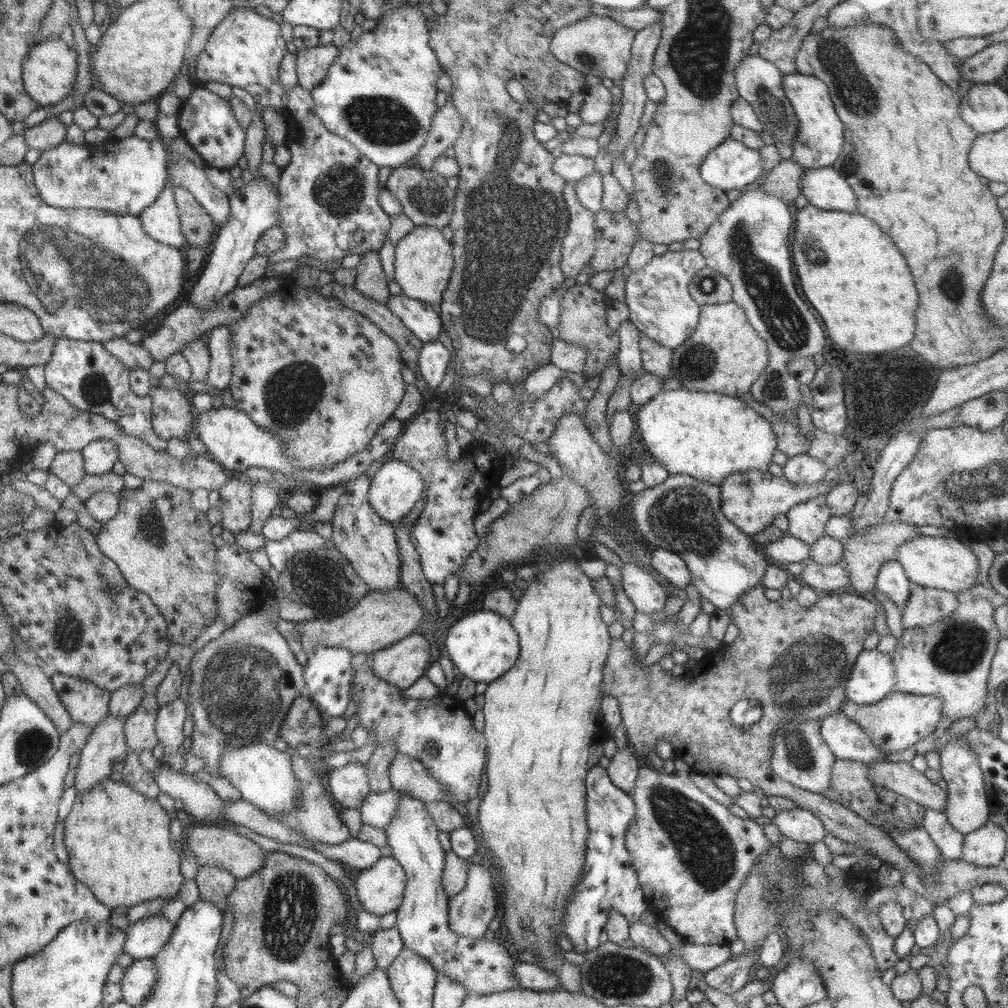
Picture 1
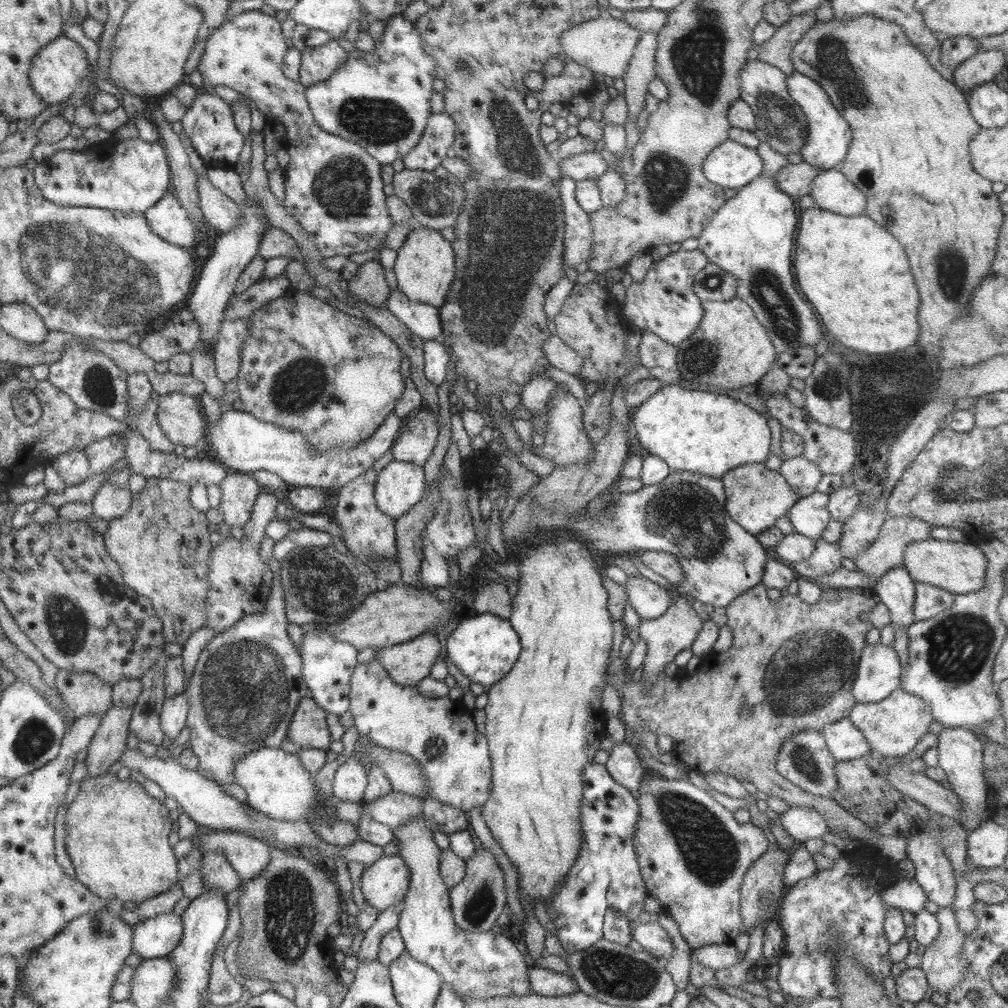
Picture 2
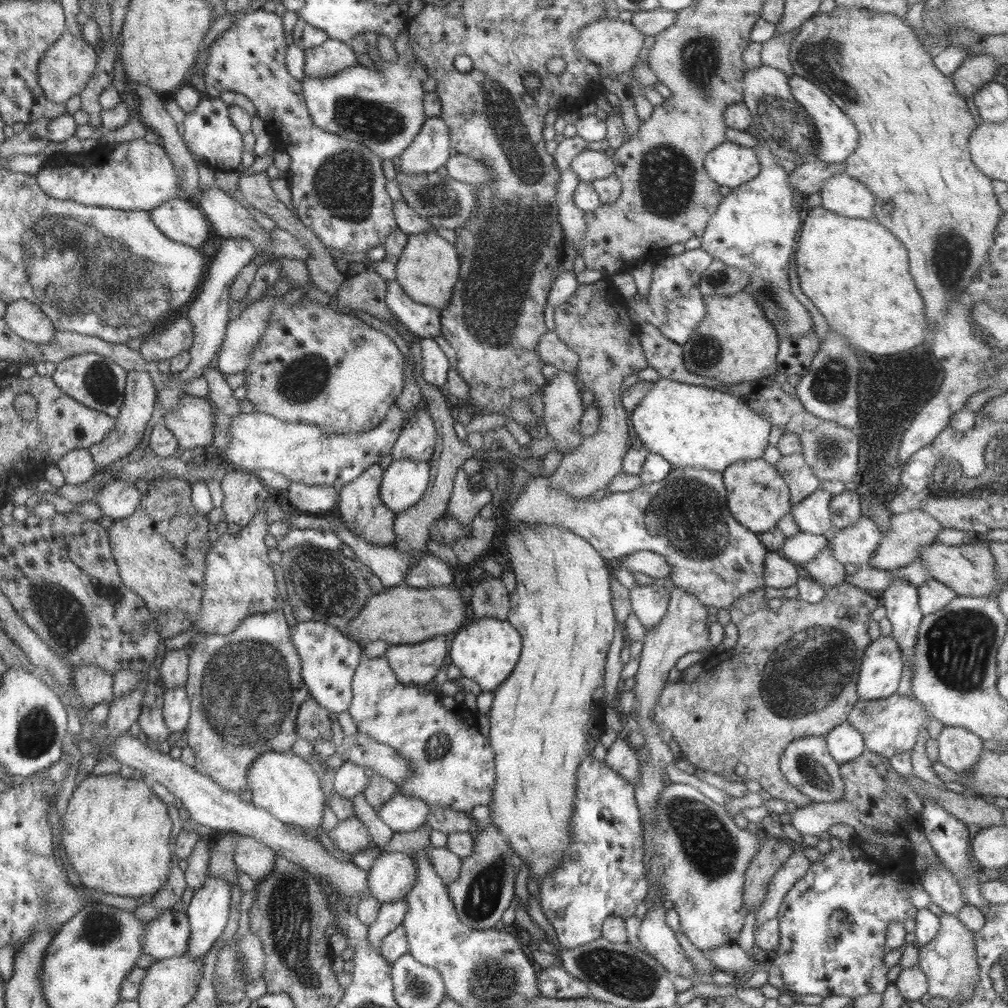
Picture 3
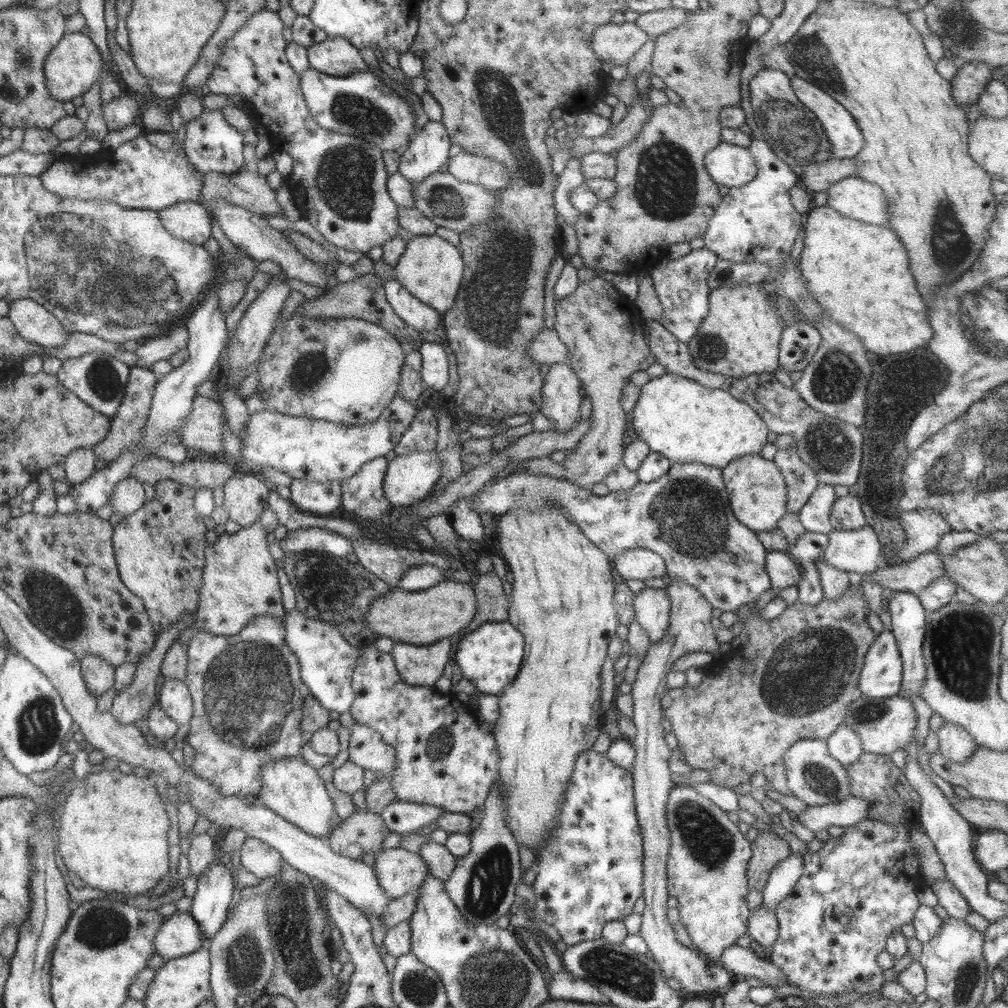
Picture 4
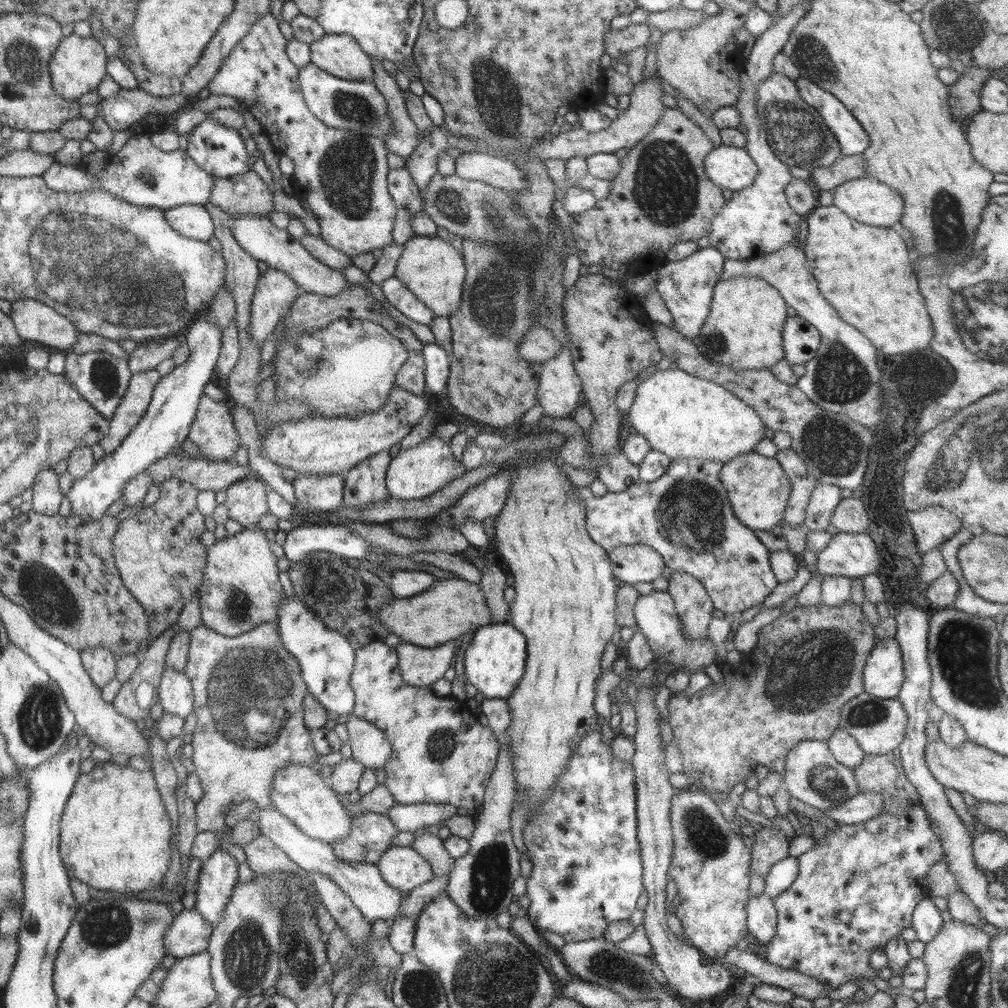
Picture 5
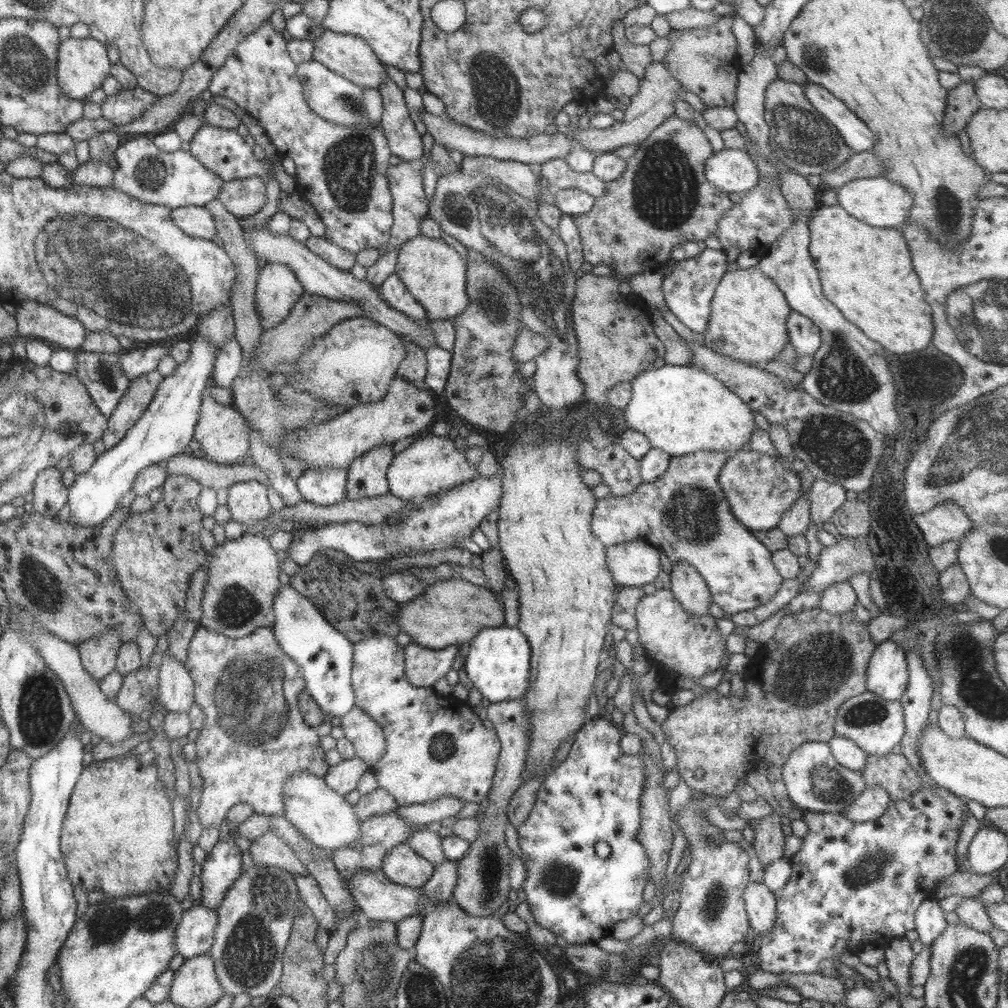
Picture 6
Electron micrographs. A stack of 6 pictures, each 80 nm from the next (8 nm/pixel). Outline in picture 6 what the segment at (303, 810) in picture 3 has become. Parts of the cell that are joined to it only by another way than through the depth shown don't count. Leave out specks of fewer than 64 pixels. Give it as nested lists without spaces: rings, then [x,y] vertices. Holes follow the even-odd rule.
[[[308,772],[290,776],[287,783],[284,784],[284,798],[287,798],[287,807],[284,808],[284,817],[314,845],[333,852],[334,850],[348,848],[348,846],[354,846],[354,844],[359,843],[360,835],[362,835],[363,832],[355,806],[351,806],[345,800],[344,796],[336,793],[331,786],[328,786],[323,777],[318,777],[315,776],[314,773]]]

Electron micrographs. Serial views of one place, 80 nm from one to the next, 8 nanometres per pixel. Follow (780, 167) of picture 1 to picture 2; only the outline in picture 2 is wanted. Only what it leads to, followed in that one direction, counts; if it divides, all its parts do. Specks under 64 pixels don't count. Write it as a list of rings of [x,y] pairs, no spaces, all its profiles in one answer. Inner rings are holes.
[[[807,162],[798,164],[788,163],[775,174],[777,187],[798,201],[802,196],[809,194],[812,179],[824,169],[812,166]]]

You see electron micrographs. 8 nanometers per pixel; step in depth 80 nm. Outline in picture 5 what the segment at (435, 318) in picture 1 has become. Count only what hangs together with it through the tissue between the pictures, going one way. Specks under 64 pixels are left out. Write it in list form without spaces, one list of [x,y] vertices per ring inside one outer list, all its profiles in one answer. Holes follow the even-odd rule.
[[[392,276],[379,285],[388,302],[400,311],[406,318],[430,327],[434,321],[434,312],[425,306],[396,277]]]

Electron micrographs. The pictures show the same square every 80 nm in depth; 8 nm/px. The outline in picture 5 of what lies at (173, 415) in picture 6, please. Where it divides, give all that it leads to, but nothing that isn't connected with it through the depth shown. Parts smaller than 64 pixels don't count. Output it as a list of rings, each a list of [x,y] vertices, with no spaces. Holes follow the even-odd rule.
[[[207,310],[201,312],[199,318],[184,334],[184,343],[190,357],[184,365],[160,377],[154,387],[150,404],[136,428],[112,454],[106,454],[102,461],[98,461],[84,478],[74,481],[65,495],[71,502],[72,514],[83,519],[101,519],[106,509],[121,498],[124,485],[130,479],[134,479],[158,459],[170,455],[173,448],[180,447],[188,439],[188,432],[191,431],[198,414],[199,400],[204,396],[203,388],[212,380],[216,360],[219,360],[219,354],[222,352],[223,332],[208,320],[208,314],[205,312]]]

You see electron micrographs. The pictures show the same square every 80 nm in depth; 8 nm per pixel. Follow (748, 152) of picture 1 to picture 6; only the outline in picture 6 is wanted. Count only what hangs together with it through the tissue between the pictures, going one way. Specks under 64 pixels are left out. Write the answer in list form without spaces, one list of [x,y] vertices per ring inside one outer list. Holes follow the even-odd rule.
[[[724,148],[714,152],[705,162],[706,178],[721,191],[744,194],[761,179],[758,165],[745,151]]]

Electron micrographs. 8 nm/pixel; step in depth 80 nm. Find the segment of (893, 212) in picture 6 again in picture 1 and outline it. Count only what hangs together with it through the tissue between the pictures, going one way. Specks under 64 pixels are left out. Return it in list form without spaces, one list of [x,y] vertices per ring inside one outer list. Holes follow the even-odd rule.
[[[833,166],[808,169],[800,181],[802,196],[822,210],[856,213],[856,193]]]

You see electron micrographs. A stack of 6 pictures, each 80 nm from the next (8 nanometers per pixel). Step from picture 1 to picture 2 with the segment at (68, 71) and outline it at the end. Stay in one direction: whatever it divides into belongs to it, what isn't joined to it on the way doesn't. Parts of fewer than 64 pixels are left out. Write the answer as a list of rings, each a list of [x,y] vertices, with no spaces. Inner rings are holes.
[[[59,36],[38,52],[38,56],[32,62],[30,79],[35,86],[36,94],[48,104],[64,103],[80,88],[82,75],[91,67],[86,59],[84,48],[76,41],[64,36]]]

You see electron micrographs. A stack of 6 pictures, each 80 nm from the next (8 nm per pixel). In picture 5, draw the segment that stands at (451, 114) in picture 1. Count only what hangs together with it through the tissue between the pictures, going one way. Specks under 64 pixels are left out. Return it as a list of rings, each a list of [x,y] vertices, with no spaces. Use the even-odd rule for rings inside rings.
[[[442,129],[421,134],[414,152],[406,159],[404,168],[410,172],[418,188],[425,189],[438,172],[438,156],[449,150],[448,137]]]

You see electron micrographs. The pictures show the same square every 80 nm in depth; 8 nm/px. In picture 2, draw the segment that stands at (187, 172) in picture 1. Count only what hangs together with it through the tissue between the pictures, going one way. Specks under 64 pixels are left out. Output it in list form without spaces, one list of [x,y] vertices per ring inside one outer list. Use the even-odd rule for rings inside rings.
[[[198,171],[196,190],[199,194],[199,207],[210,225],[222,232],[228,232],[239,223],[242,216],[240,205],[218,190],[204,173]]]

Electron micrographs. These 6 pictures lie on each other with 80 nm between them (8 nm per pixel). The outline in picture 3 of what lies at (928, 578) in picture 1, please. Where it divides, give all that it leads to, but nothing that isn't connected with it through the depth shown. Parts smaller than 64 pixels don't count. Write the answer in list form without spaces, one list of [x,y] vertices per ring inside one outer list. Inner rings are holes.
[[[939,540],[932,544],[919,548],[917,560],[923,562],[924,567],[930,571],[930,577],[945,586],[949,586],[960,596],[989,597],[998,594],[1001,588],[997,588],[998,577],[996,577],[995,558],[985,542],[961,544],[948,546]]]

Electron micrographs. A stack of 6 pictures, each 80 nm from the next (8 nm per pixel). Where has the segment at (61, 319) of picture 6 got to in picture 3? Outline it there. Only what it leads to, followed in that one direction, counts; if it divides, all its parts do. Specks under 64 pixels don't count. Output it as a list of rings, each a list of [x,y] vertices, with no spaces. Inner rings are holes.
[[[28,300],[8,303],[3,320],[17,336],[36,344],[51,343],[58,331],[40,308]]]

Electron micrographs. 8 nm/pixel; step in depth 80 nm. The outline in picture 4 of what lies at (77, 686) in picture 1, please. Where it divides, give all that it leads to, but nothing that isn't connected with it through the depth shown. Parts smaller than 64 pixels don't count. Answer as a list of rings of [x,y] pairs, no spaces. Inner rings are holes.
[[[88,655],[80,660],[82,678],[86,683],[88,692],[98,698],[113,688],[115,683],[115,668],[99,656]]]

